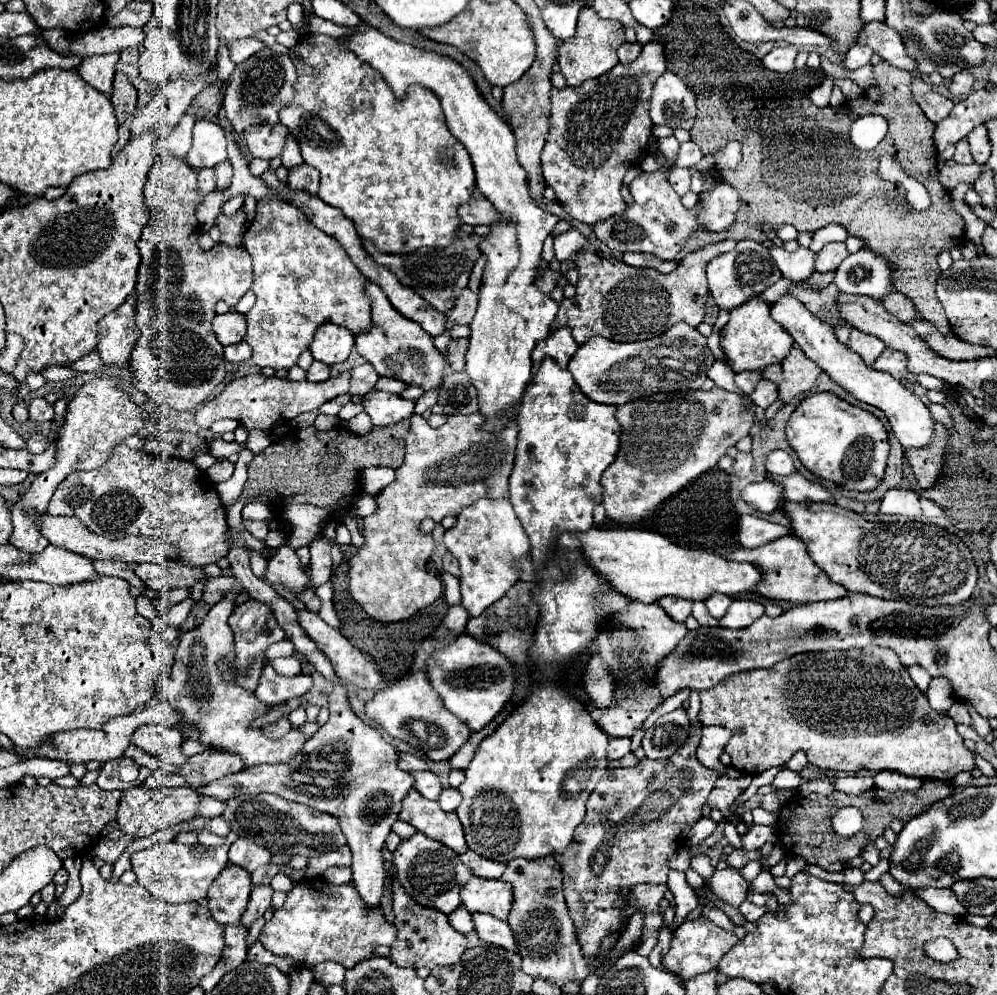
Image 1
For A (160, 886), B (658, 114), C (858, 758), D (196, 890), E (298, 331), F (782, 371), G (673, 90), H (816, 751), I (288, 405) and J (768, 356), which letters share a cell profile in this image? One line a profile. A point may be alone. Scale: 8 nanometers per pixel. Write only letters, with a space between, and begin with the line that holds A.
A D
B G
C H
E
F
I
J

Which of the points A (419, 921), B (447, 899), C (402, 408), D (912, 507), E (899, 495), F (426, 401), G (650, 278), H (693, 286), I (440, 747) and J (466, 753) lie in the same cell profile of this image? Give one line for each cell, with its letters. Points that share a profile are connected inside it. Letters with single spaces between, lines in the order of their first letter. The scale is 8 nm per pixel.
A
B
C
D E
F
G H
I
J

